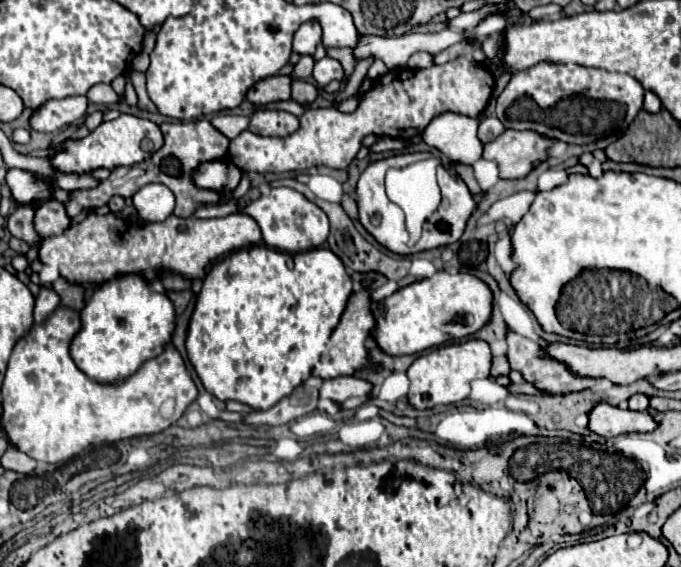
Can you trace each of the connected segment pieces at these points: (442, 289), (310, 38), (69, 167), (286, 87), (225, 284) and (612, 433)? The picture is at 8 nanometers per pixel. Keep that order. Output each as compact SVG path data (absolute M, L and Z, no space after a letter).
M438 271L384 299L384 307L376 313L374 339L390 355L414 355L452 339L464 339L490 321L492 301L492 291L482 279L470 273Z
M306 21L298 27L298 31L294 33L294 43L292 43L292 49L298 53L298 55L314 55L316 51L316 45L320 43L322 39L322 29L320 29L320 23L316 21Z
M120 115L112 121L102 121L94 131L90 131L82 139L66 139L62 141L54 155L50 155L50 165L56 173L74 173L74 175L90 175L96 169L114 169L120 165L136 165L148 159L162 147L164 139L156 123L134 117L134 115Z
M274 75L274 77L262 79L260 83L256 83L256 87L252 87L252 91L248 91L248 101L254 105L288 101L290 99L290 85L292 85L292 77Z
M266 245L238 249L220 259L204 279L188 327L188 359L204 389L216 399L232 399L252 409L268 409L310 377L314 361L320 357L326 341L338 325L350 293L352 279L344 271L340 259L328 249L302 253L286 253Z
M598 403L588 413L588 429L602 437L616 437L622 433L646 433L654 431L658 425L648 415L648 411L618 409L608 403Z

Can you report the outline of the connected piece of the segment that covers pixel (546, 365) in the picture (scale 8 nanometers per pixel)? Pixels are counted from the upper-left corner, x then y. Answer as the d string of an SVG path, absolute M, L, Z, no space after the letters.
M512 329L506 335L508 353L506 359L510 369L518 371L528 383L548 395L566 395L574 391L584 391L594 387L596 379L580 379L576 375L568 375L560 363L552 363L552 359L536 359L536 343L520 337Z

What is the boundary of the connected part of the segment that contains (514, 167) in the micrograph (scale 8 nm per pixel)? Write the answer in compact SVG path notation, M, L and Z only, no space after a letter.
M506 129L494 141L484 145L482 157L498 165L502 179L522 179L538 163L546 161L558 139L548 139L536 131Z

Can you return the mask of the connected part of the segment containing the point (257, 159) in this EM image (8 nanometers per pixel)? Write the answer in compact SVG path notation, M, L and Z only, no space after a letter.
M458 57L446 65L426 69L396 69L376 79L374 87L362 97L354 113L342 113L334 107L308 109L300 115L300 127L288 137L262 137L248 129L230 141L228 159L242 171L254 173L286 173L304 171L308 167L326 165L332 169L348 169L354 161L360 141L366 135L406 139L420 135L424 127L440 113L454 111L468 117L478 117L492 95L494 75L486 65L468 57Z

